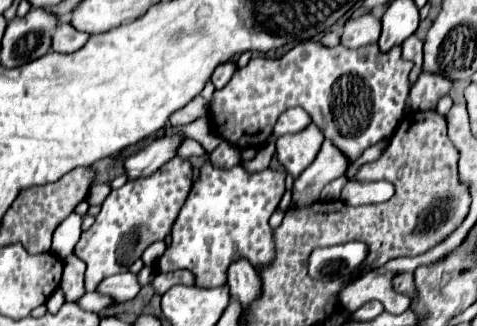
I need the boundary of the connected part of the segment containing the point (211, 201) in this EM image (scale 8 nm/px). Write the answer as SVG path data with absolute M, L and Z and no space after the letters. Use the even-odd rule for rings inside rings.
M207 162L177 216L177 224L173 224L171 244L157 262L157 272L189 268L197 278L197 286L213 288L227 282L227 266L237 258L247 258L253 266L269 264L273 260L269 218L285 192L285 174L271 168L249 174L241 166L219 170Z

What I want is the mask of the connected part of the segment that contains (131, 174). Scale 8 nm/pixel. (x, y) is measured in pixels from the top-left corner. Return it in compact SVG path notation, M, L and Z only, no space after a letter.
M167 134L165 138L153 142L145 150L141 150L139 154L127 158L125 160L127 180L137 180L137 178L151 176L153 172L157 172L169 158L175 156L175 148L181 140L183 140L183 136Z

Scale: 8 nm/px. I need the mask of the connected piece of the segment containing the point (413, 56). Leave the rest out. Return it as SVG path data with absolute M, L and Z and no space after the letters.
M409 36L403 44L401 44L401 50L403 50L403 58L405 60L413 60L414 67L409 75L410 84L416 82L419 74L422 72L421 68L423 65L423 42L417 36Z

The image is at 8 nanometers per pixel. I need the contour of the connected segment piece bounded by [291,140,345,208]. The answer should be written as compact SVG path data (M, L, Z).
M325 140L313 164L299 178L295 178L291 206L293 208L311 206L313 202L319 200L319 194L325 188L325 184L329 184L343 172L345 172L345 156L341 156L341 152L337 152L337 148L333 148L333 144Z

